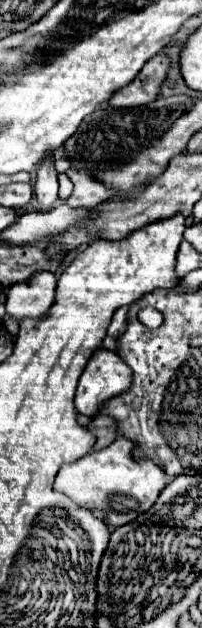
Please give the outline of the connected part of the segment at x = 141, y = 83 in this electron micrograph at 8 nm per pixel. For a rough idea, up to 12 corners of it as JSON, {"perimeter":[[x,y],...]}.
{"perimeter":[[157,54],[107,104],[133,108],[153,102],[169,58]]}

